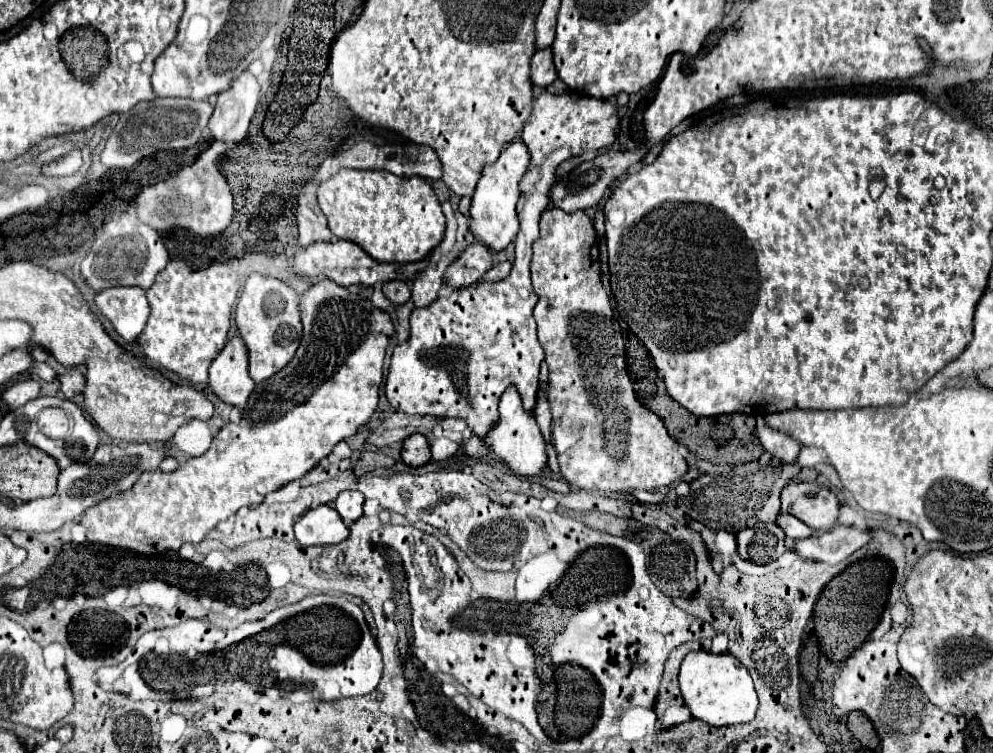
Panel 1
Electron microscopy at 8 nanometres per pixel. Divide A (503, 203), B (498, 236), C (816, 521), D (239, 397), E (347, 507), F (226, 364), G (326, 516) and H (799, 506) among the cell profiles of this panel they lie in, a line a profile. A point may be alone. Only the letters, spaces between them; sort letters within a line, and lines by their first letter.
A B
C H
D F
E
G

